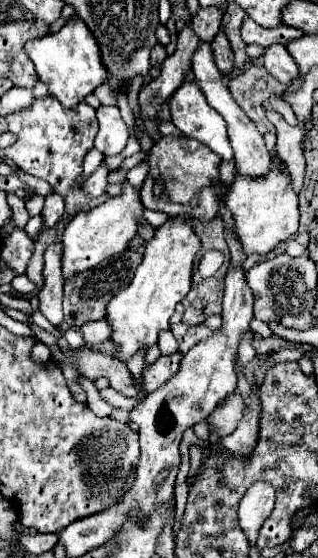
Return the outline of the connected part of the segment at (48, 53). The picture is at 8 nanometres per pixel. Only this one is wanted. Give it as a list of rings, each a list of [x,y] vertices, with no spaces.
[[[70,19],[58,33],[48,33],[40,39],[28,41],[24,51],[34,63],[38,79],[48,87],[50,95],[68,109],[84,101],[84,97],[102,85],[102,79],[106,79],[106,69],[98,59],[98,45],[94,43],[90,31],[86,31],[82,19]]]

